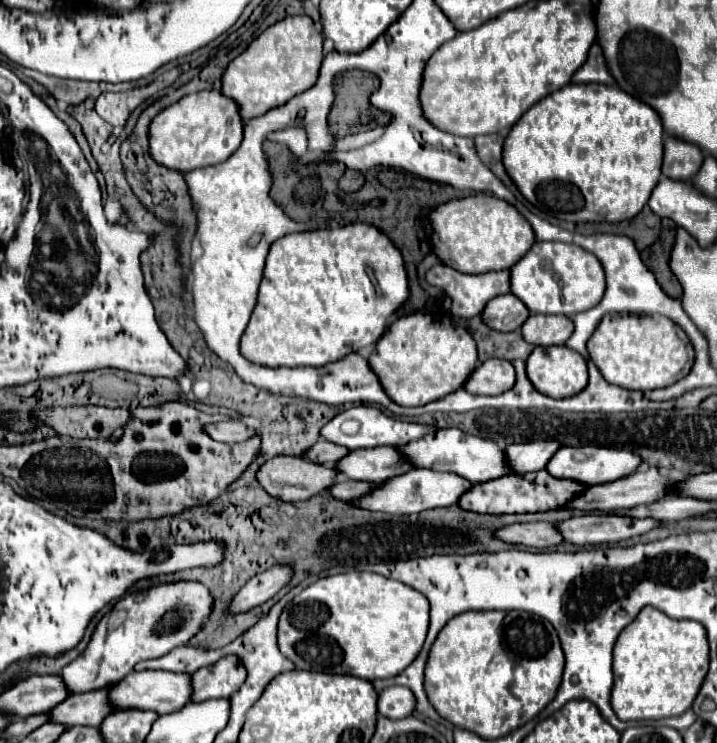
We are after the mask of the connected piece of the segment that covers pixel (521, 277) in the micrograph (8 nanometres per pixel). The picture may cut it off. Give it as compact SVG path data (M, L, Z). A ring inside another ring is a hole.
M536 242L530 252L510 270L512 294L534 314L572 316L600 304L606 290L606 276L600 260L574 244Z

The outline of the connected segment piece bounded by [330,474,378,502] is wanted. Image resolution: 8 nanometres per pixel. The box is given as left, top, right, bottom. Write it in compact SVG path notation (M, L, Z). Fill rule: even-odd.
M342 474L338 476L336 484L330 488L330 494L338 500L346 500L346 502L352 502L354 498L360 498L360 494L370 494L372 488L376 488L378 484L374 482L356 482L356 480L350 480L350 478L344 478Z

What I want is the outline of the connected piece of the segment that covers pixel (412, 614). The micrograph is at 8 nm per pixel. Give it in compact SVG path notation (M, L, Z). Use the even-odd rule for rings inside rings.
M344 572L302 590L282 612L278 646L296 668L350 674L364 680L398 676L426 640L430 602L408 584L374 572Z

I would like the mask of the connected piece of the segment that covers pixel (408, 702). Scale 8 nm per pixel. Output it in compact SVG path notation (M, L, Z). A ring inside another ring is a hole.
M390 686L380 692L378 712L386 718L406 718L414 712L414 694L410 688Z

